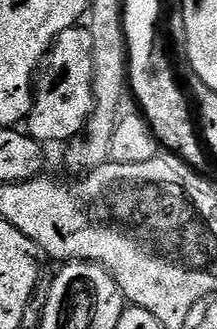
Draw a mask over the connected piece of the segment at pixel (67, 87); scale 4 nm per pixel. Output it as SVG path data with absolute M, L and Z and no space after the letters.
M75 26L64 30L54 39L54 45L50 47L42 62L40 78L34 83L34 109L28 117L29 135L39 142L69 142L86 127L86 119L94 110L94 63L92 62L92 34L85 26Z

